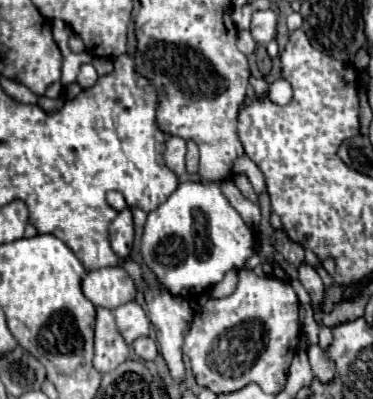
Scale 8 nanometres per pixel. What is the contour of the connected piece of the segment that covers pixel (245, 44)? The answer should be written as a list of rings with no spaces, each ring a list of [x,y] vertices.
[[[240,31],[240,33],[238,33],[238,49],[240,49],[246,57],[254,53],[256,43],[254,43],[254,39],[252,39],[250,31]]]

